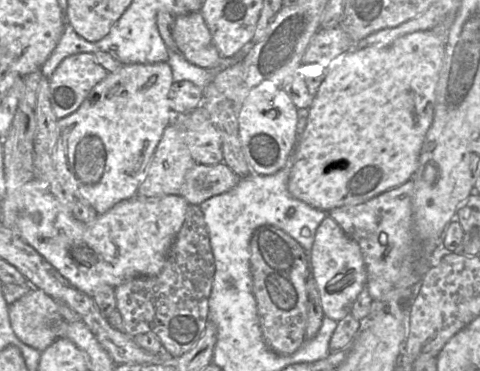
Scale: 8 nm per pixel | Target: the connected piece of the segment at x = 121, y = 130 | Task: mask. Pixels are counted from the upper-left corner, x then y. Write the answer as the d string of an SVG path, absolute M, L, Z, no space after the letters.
M168 62L123 65L96 85L76 112L58 120L59 136L53 153L57 174L72 187L74 197L88 202L98 215L137 195L156 147L174 115L171 108L173 83Z

